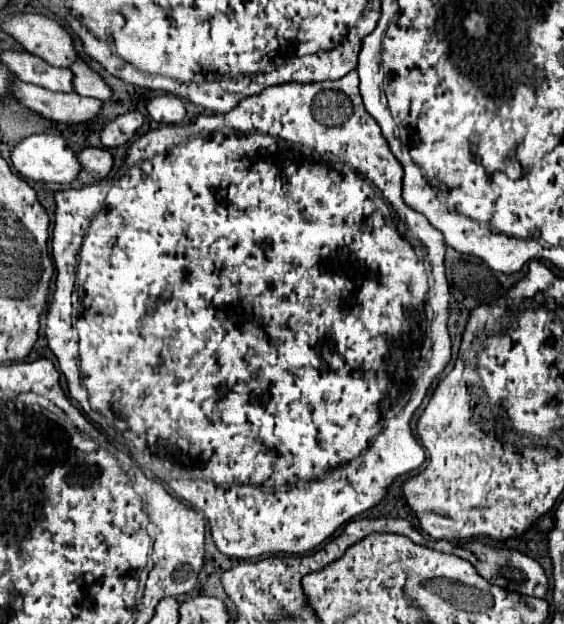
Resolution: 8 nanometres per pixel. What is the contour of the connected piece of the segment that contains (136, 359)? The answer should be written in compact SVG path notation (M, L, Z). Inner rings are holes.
M349 72L335 82L289 82L265 88L261 96L241 100L241 104L227 114L199 118L199 126L195 120L183 130L181 126L149 130L127 148L121 172L117 170L111 180L55 192L51 246L57 278L53 298L47 304L45 336L51 352L57 356L61 372L65 374L69 396L77 400L89 416L101 412L107 424L105 430L112 437L106 436L107 450L117 458L135 494L143 500L143 493L141 496L138 494L138 486L145 488L147 480L159 482L167 494L203 516L205 535L212 536L218 550L225 556L251 560L265 554L305 554L325 542L339 526L357 514L375 508L385 498L395 478L417 470L425 462L424 448L415 440L409 422L421 406L427 390L451 359L452 342L447 334L450 286L443 266L445 240L441 232L425 220L425 216L403 202L401 180L401 164L397 164L397 158L389 152L381 128L365 112L359 94L359 76L357 72ZM75 286L85 288L85 322L73 322L71 318L71 296ZM429 312L435 314L435 340L431 340L429 324L433 316L429 316ZM397 384L405 390L399 390L397 402L393 402L397 404L393 408L399 408L399 414L389 416L389 396L393 396Z

